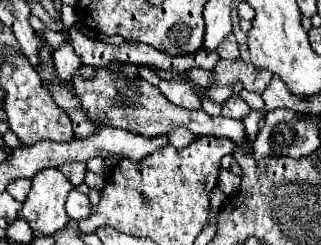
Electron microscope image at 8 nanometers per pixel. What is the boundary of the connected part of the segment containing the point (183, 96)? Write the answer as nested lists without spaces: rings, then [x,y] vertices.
[[[161,81],[159,89],[177,107],[183,107],[183,109],[201,109],[201,99],[197,97],[197,93],[193,93],[193,87],[187,85],[187,83]]]

